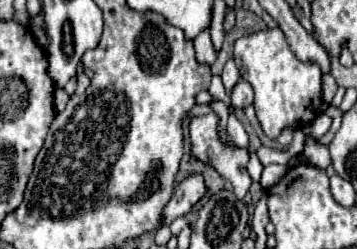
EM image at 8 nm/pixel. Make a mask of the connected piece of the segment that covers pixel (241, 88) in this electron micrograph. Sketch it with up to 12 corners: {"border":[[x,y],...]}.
{"border":[[240,80],[232,90],[232,106],[244,110],[254,100],[254,90]]}

